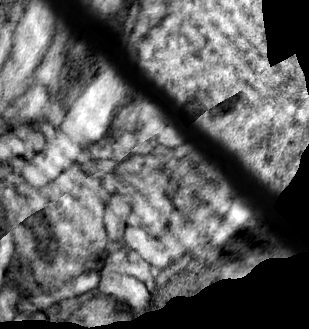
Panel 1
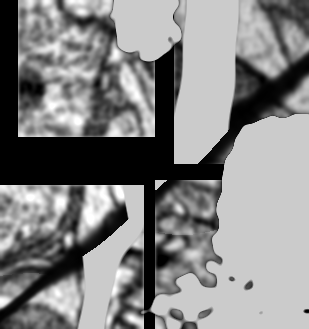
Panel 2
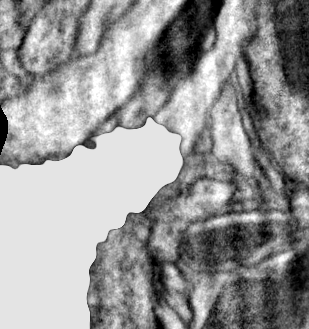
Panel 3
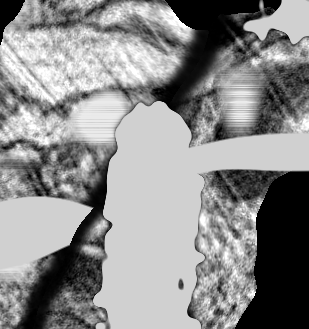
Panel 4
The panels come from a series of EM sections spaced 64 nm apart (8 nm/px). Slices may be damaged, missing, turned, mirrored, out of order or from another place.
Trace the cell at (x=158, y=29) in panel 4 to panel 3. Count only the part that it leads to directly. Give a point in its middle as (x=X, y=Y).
(x=111, y=1)

